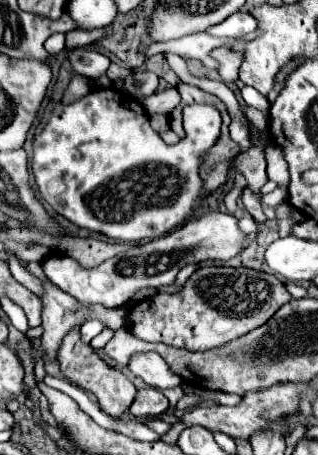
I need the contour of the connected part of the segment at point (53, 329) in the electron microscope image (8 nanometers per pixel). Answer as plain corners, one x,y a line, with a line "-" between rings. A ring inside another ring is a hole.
43,280
45,284
45,296
41,298
43,300
43,334
41,334
41,350
43,354
49,358
49,360
57,360
57,352
61,348
61,340
63,336
73,328
73,326
79,326
91,318
97,318
97,320
111,320
111,308
103,306
103,304
81,304
79,300
75,300
73,296
65,294
63,290
59,290
57,286
49,284
47,280

